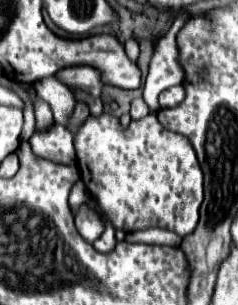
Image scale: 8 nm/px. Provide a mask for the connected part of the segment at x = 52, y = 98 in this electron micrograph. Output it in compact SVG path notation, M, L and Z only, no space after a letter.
M55 76L39 80L39 82L35 84L35 88L37 88L37 94L39 94L43 100L47 100L47 102L51 104L55 122L59 120L61 124L69 126L67 116L73 112L75 107L75 100L71 91L65 88Z

